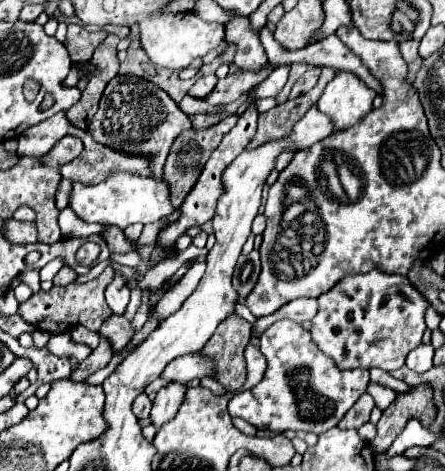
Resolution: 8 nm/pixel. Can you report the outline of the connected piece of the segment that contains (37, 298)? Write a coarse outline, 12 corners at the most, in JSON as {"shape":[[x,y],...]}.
{"shape":[[112,266],[86,284],[38,290],[20,304],[48,334],[84,326],[98,333],[112,314],[104,295]]}

